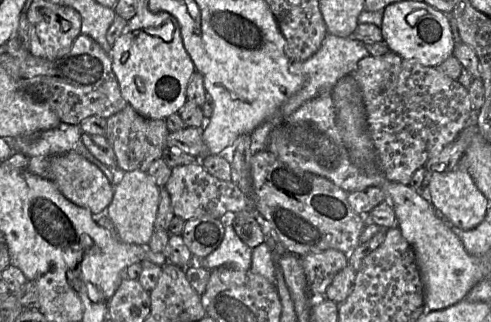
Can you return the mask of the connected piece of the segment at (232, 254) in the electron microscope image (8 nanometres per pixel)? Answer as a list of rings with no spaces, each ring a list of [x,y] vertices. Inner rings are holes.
[[[226,212],[219,218],[225,227],[225,234],[221,244],[203,259],[193,256],[191,267],[201,267],[208,270],[219,267],[229,267],[239,271],[251,269],[253,250],[242,242],[236,234],[233,227],[235,215],[233,212]]]

